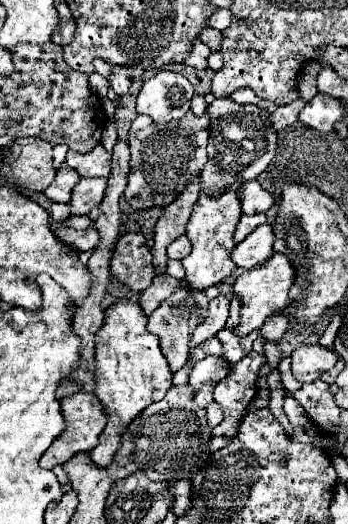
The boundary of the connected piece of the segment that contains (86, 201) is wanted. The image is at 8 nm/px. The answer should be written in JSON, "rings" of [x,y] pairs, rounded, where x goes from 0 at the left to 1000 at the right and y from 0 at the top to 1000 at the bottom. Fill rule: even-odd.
{"rings":[[[236,338],[207,365],[207,380],[201,380],[207,410],[253,410],[264,395],[282,395],[299,376],[299,361],[305,361],[305,342]]]}

